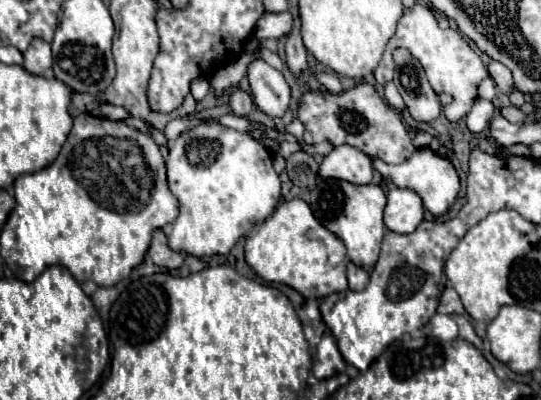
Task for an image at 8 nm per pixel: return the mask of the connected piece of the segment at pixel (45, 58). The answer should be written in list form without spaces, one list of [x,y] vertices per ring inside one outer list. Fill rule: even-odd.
[[[33,39],[29,49],[23,53],[25,57],[25,71],[33,75],[45,75],[51,69],[51,45],[43,39]]]

